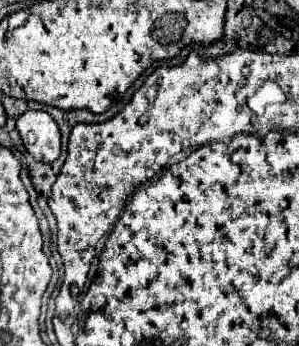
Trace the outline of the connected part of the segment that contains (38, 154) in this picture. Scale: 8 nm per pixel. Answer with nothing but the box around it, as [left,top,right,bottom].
[17,111,61,163]

